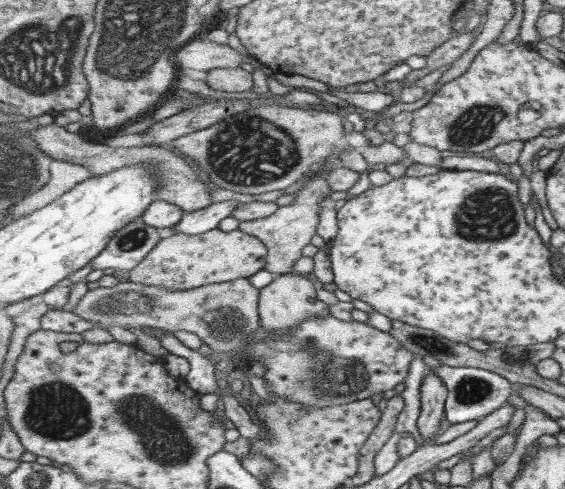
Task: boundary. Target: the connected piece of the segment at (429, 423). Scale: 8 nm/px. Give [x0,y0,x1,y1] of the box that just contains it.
[419,370,448,444]

